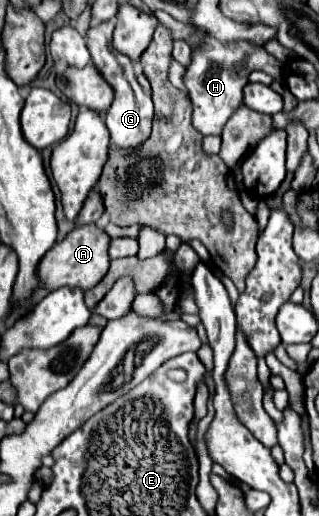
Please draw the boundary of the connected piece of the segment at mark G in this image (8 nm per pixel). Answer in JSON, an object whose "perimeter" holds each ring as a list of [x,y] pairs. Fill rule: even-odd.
{"perimeter":[[[115,20],[91,26],[87,32],[87,46],[89,46],[95,68],[101,72],[105,82],[109,82],[109,86],[113,86],[113,92],[115,92],[113,104],[109,106],[107,116],[105,116],[105,124],[111,134],[111,144],[125,150],[125,148],[139,146],[149,136],[151,120],[153,120],[153,102],[151,102],[151,96],[147,96],[143,92],[143,88],[139,86],[139,82],[135,80],[133,62],[127,56],[117,54],[117,50],[113,50],[113,46],[111,46],[113,28],[115,28]]]}

